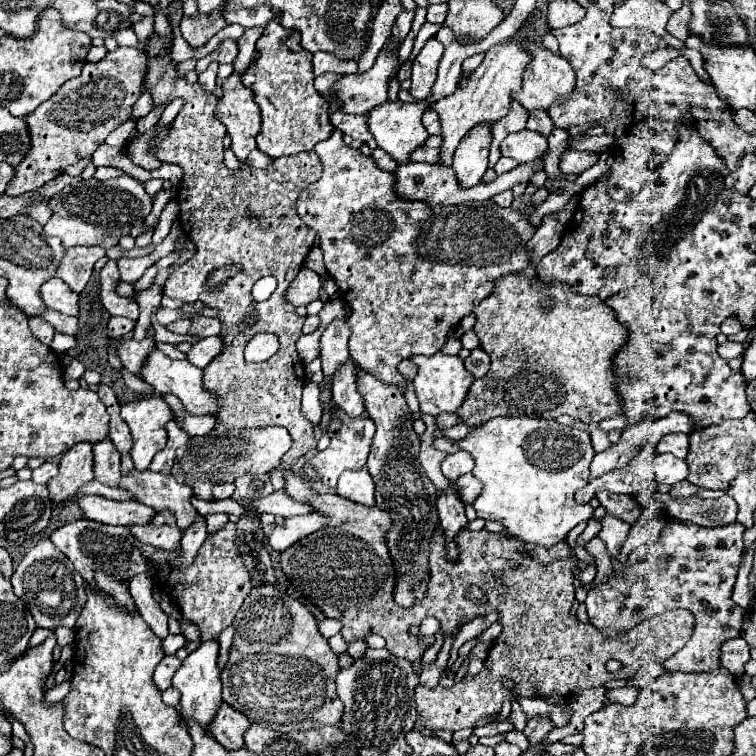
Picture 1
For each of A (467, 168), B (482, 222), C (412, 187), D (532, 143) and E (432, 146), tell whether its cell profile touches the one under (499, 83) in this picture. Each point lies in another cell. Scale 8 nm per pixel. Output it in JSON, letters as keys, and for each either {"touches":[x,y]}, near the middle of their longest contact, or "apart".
{"A":{"touches":[464,137]},"B":"apart","C":{"touches":[444,166]},"D":"apart","E":{"touches":[439,148]}}

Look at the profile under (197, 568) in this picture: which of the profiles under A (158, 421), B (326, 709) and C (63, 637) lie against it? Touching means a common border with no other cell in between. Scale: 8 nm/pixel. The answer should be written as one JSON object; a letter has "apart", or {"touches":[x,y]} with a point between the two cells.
{"A":"apart","B":{"touches":[242,605]},"C":"apart"}

